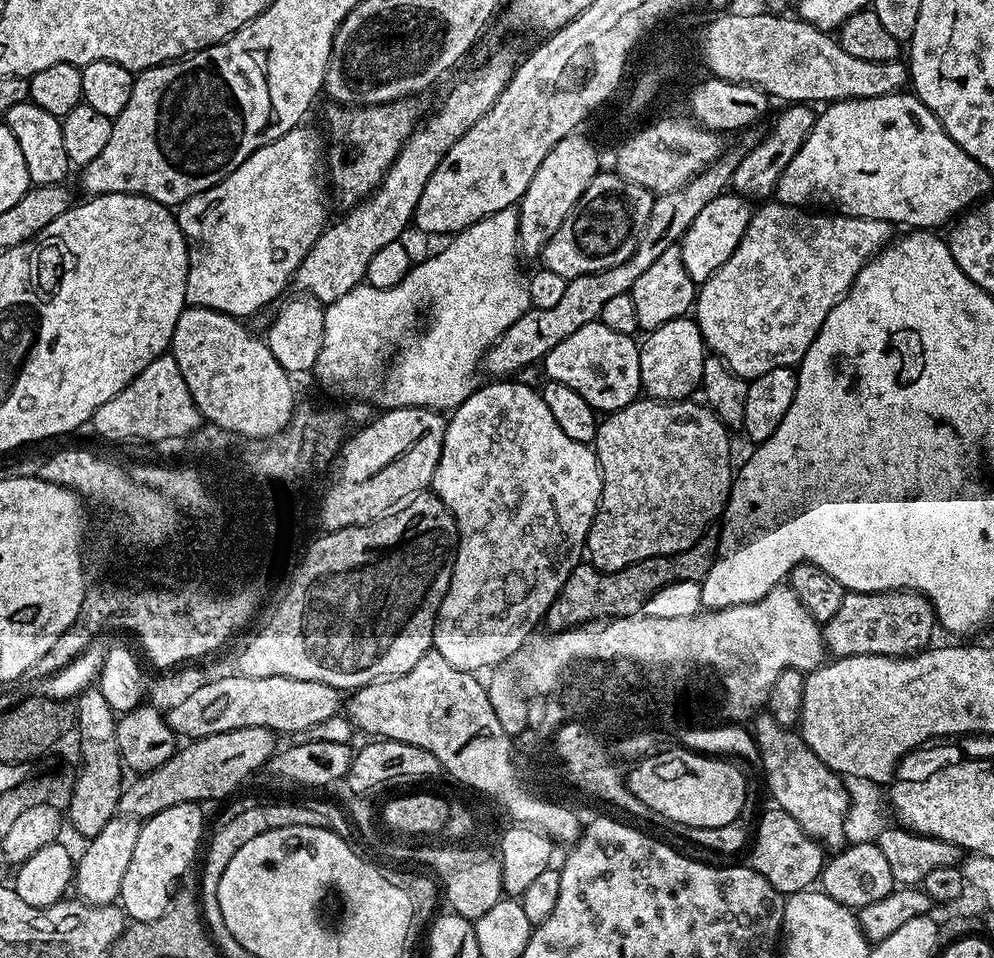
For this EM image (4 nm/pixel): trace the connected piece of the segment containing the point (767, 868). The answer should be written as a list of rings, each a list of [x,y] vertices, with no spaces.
[[[769,807],[769,812],[764,812],[754,824],[754,835],[750,840],[752,848],[752,860],[750,867],[774,890],[781,894],[803,892],[811,889],[819,881],[820,873],[823,872],[826,863],[826,852],[819,840],[808,836],[790,814],[786,814],[781,808]]]

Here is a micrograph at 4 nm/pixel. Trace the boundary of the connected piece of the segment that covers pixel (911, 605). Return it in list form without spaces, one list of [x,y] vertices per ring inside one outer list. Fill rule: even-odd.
[[[845,591],[838,612],[822,624],[825,649],[836,658],[841,656],[914,656],[933,643],[932,631],[937,631],[937,628],[936,611],[932,603],[921,592],[906,591]]]

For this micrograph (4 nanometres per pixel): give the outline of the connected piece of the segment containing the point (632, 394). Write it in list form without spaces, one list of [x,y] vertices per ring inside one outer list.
[[[599,322],[582,326],[582,330],[574,330],[570,338],[562,338],[554,350],[550,350],[542,361],[545,377],[548,380],[557,380],[570,390],[578,390],[586,402],[595,408],[597,413],[607,414],[617,412],[620,408],[625,408],[627,404],[633,404],[641,395],[640,386],[640,344],[633,337],[626,334],[618,334],[618,330],[610,330],[610,326]]]

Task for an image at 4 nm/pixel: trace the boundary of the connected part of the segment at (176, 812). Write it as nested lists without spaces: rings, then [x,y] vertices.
[[[200,804],[170,806],[139,825],[130,854],[130,866],[124,868],[118,897],[119,907],[124,909],[129,921],[158,918],[158,914],[166,911],[172,903],[174,889],[187,877],[184,875],[187,874],[196,851],[197,856],[201,851],[205,839],[202,809]]]

